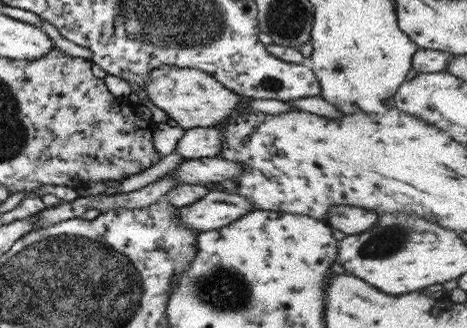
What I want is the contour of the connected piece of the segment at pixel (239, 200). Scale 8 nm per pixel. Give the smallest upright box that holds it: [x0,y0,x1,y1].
[175,190,253,233]

